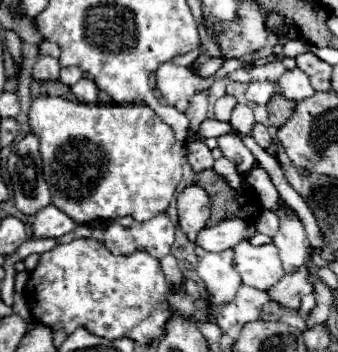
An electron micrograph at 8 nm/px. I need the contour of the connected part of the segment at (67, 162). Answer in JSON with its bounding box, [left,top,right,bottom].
[28,96,184,224]

